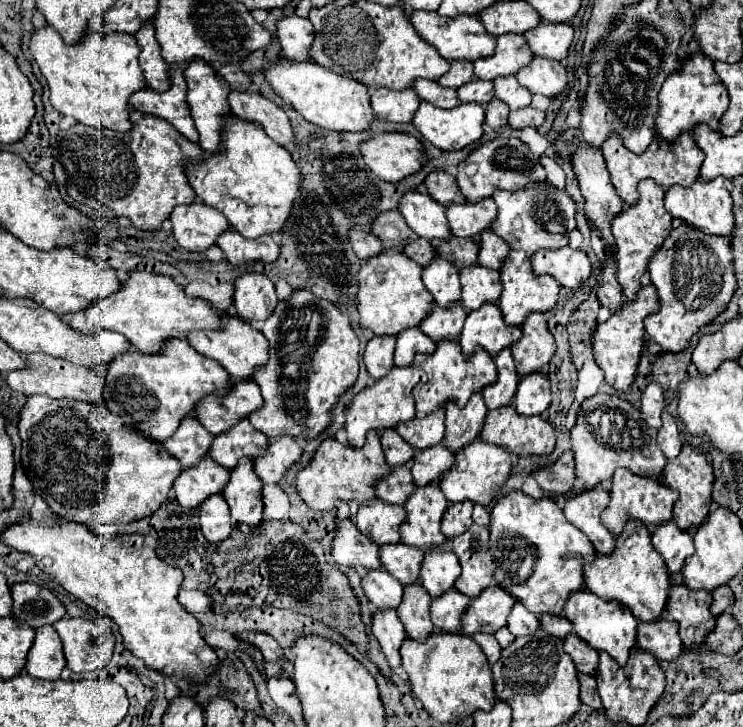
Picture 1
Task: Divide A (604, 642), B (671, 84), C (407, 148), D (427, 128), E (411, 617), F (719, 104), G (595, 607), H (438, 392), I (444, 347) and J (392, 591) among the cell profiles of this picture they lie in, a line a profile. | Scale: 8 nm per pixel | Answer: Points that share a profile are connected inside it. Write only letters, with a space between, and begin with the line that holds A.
A G
B F
C
D
E
H I
J

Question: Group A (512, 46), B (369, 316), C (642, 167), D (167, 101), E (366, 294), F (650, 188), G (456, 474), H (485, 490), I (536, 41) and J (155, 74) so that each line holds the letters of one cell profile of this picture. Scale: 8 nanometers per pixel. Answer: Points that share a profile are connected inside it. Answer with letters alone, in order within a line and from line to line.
A
B E
C
D
F
G H
I
J

